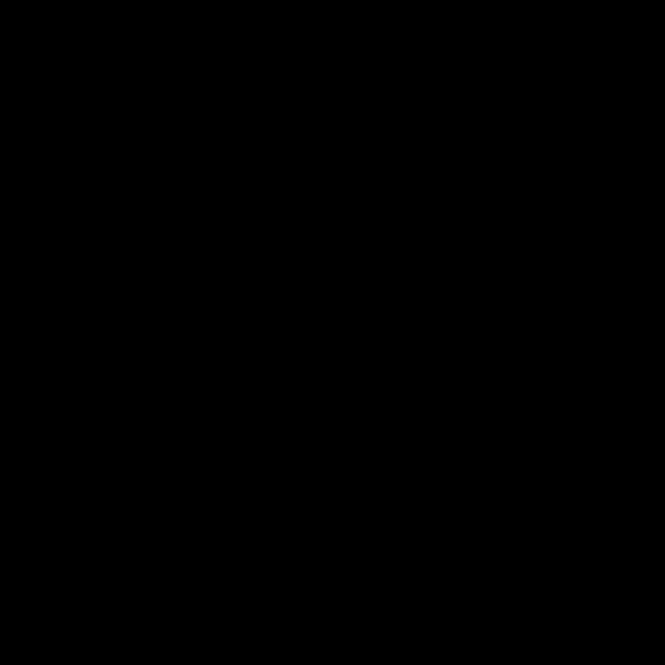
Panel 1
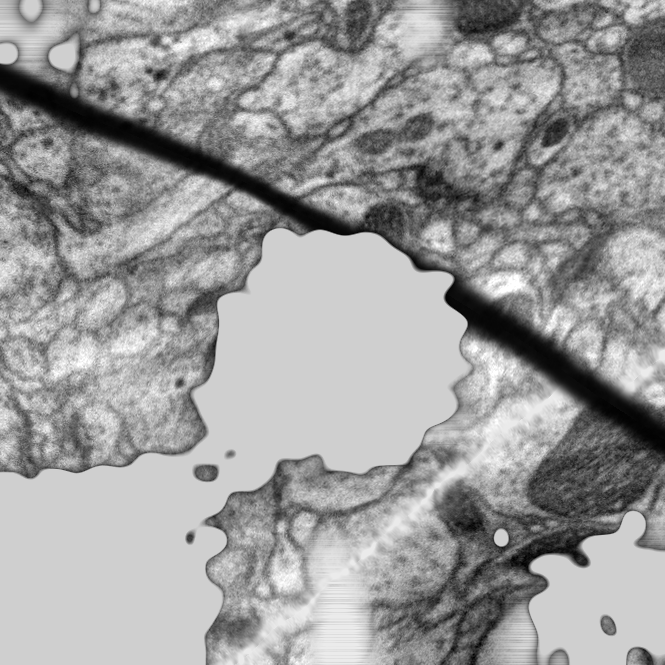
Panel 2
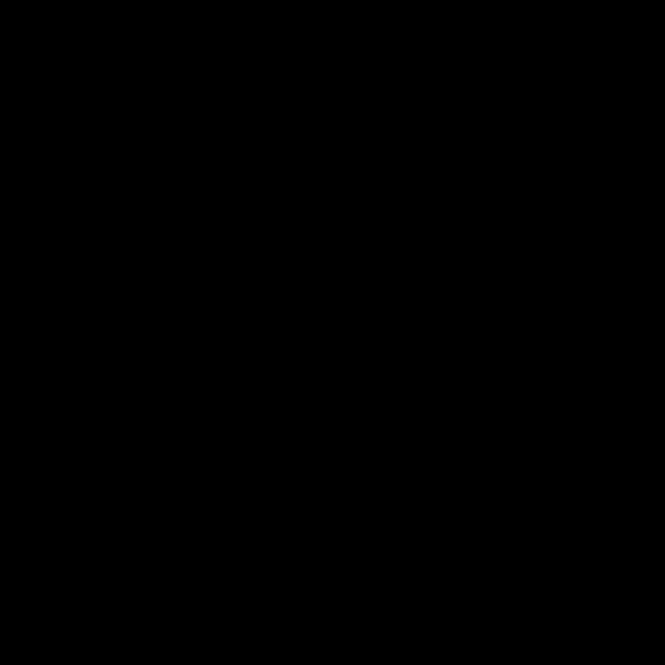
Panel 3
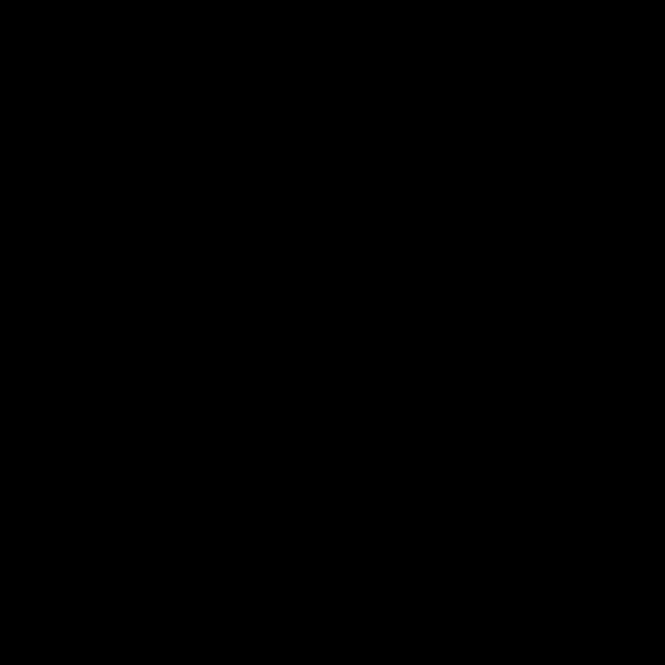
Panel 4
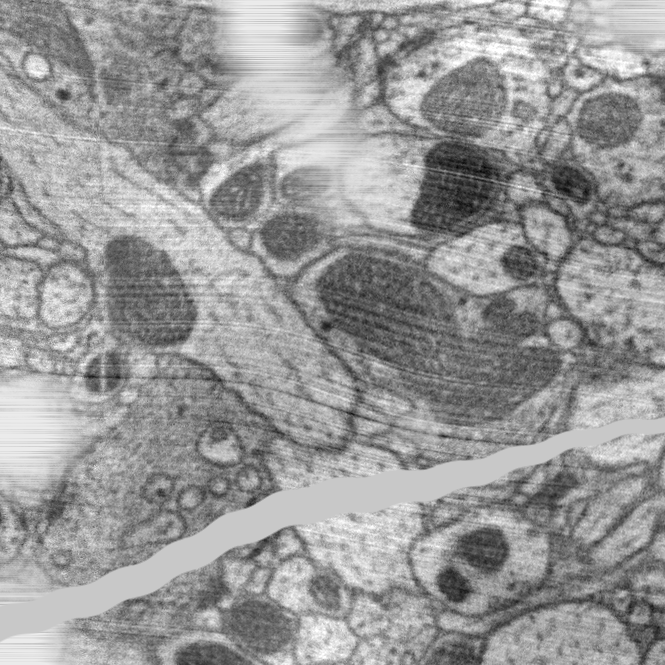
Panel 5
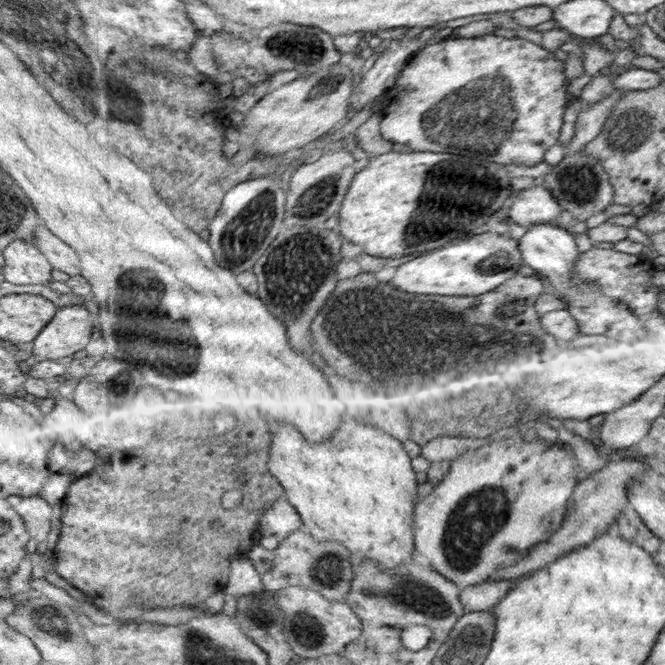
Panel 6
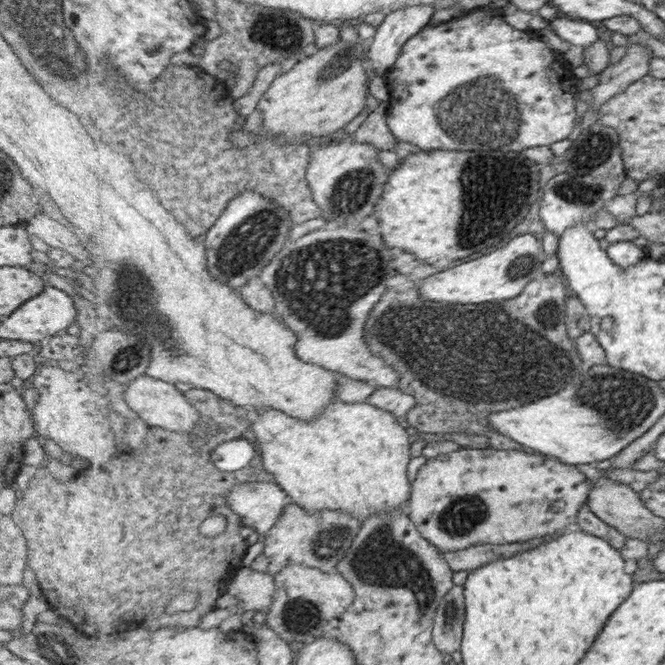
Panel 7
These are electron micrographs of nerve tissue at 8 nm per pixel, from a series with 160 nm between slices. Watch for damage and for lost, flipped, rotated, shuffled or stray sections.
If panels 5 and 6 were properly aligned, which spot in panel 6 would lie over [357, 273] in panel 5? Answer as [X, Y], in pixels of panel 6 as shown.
[339, 299]

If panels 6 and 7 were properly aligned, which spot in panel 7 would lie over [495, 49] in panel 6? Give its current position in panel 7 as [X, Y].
[484, 37]

